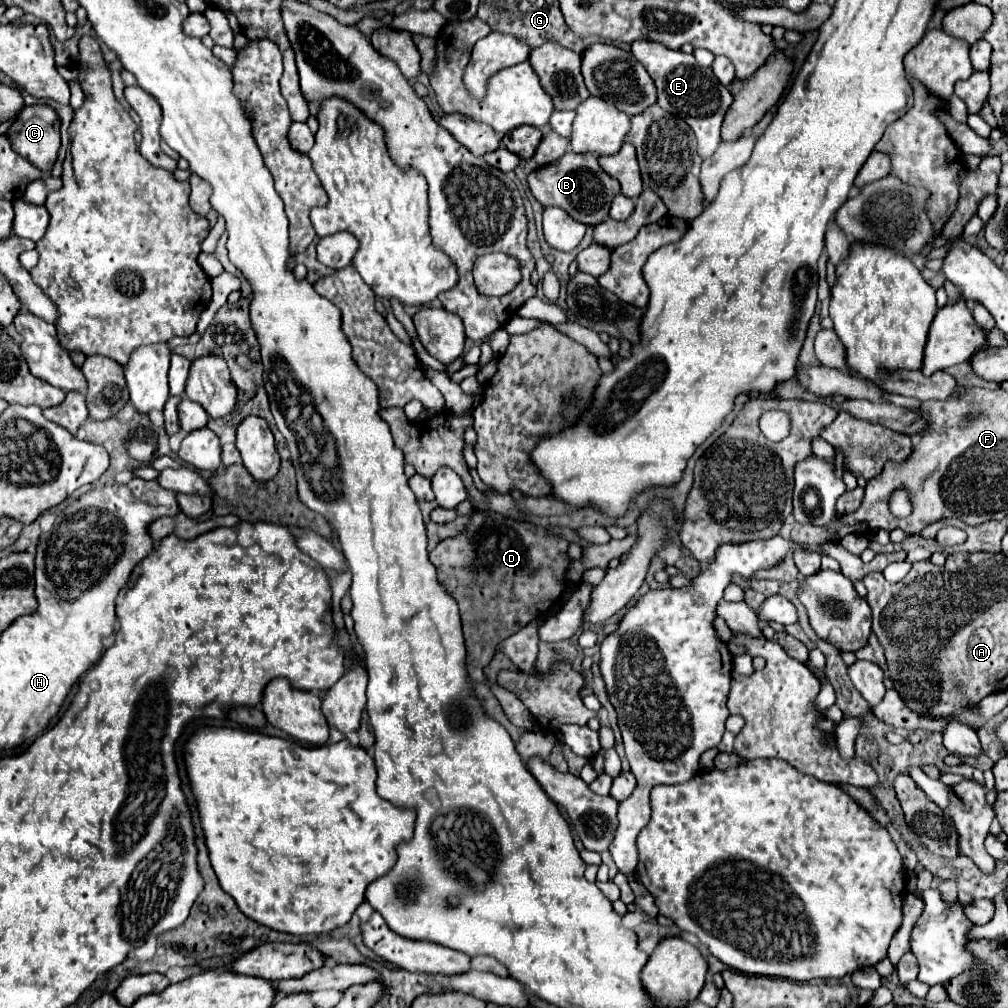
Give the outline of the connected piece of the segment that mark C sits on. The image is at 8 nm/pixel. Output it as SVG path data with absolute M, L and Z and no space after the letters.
M46 104L24 106L10 128L12 148L48 174L60 150L60 116Z

